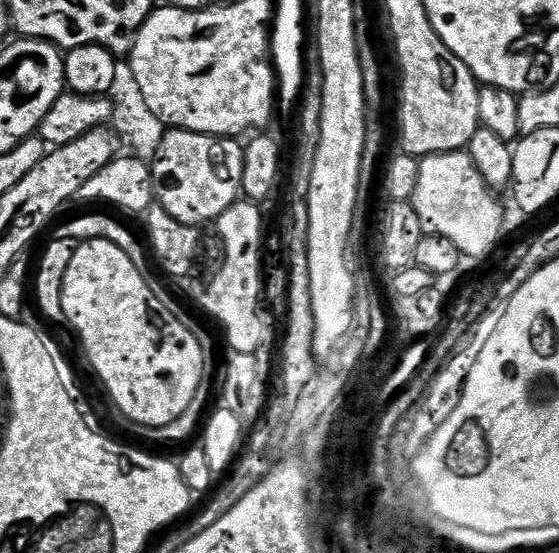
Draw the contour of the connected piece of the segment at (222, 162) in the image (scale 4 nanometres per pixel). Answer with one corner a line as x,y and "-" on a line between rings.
173,128
165,131
161,144
157,146
157,154
151,161
152,194
155,203
183,224
193,226
211,225
228,207
241,199
241,184
243,182
245,145
236,138
217,138
188,132
185,128

